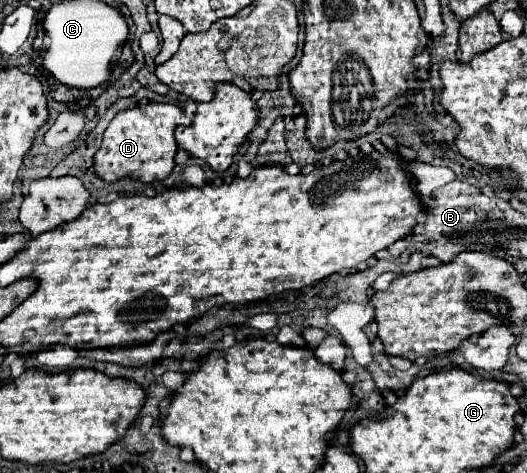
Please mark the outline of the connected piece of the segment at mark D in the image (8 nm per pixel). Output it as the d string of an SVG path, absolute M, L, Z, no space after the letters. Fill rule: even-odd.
M150 102L144 106L134 106L130 110L118 112L110 122L110 126L106 128L102 146L94 156L96 176L100 176L104 182L134 178L144 184L168 178L174 168L174 156L178 152L174 130L176 126L190 126L190 124L192 118L188 118L184 110L174 104Z

